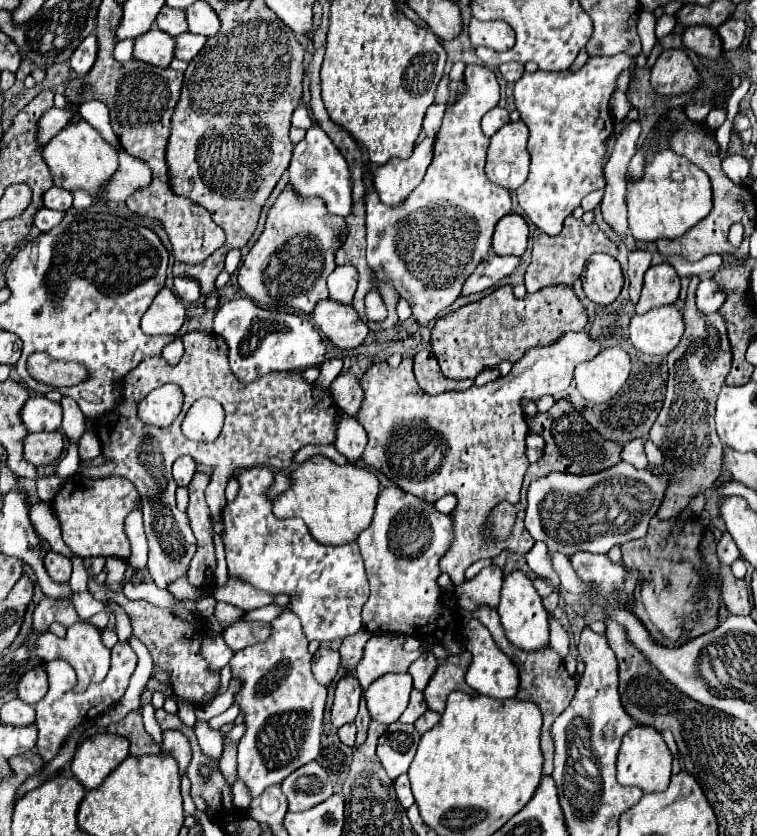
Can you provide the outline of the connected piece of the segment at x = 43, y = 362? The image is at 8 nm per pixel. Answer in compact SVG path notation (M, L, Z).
M39 352L29 356L27 372L35 380L53 388L77 385L81 380L85 380L85 376L87 376L87 372L81 364L59 362L59 360L53 360L53 358L45 356L45 354L39 354Z

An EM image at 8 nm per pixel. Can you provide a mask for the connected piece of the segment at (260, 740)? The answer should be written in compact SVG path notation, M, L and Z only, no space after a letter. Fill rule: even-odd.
M285 608L271 622L269 640L235 652L229 662L233 680L241 682L235 704L243 712L243 724L247 728L237 746L237 778L247 786L251 798L281 784L291 772L317 760L321 752L321 722L327 688L313 678L313 656L307 646L309 640L305 638L301 620Z

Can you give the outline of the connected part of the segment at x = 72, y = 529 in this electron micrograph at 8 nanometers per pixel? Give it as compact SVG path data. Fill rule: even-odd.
M71 476L65 480L61 490L51 500L51 508L61 524L63 542L81 558L91 556L115 556L127 558L131 554L129 540L123 532L125 516L139 504L137 488L121 478L85 478L85 476Z

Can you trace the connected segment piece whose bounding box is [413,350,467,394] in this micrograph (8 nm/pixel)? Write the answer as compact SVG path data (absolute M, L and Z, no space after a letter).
M421 350L413 356L415 362L415 376L419 386L429 392L429 394L437 394L437 392L445 392L445 390L461 390L467 388L467 380L449 380L441 374L439 364L433 356L431 350Z

